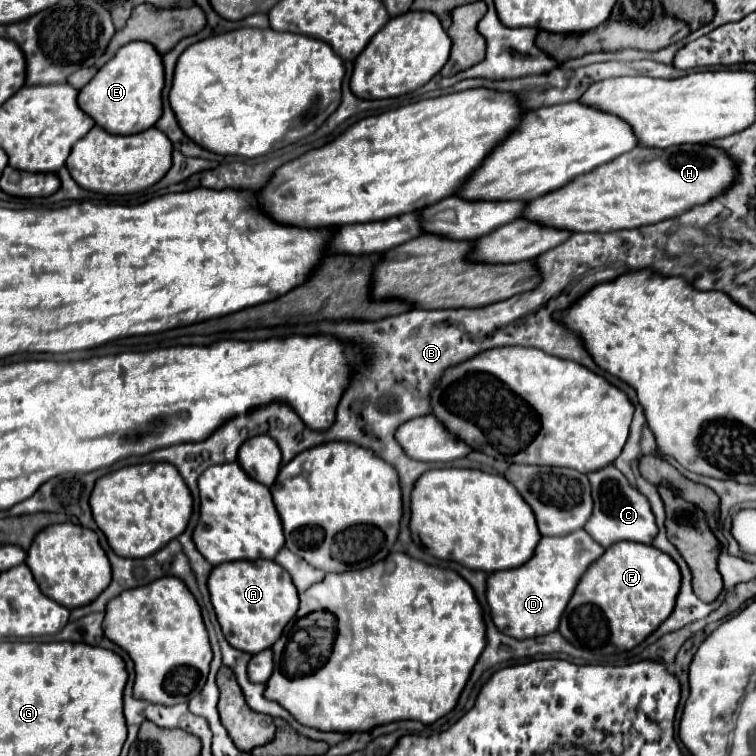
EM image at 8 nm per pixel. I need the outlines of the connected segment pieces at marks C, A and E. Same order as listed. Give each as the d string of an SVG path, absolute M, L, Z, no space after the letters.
M608 465L608 467L604 467L604 469L596 471L596 473L590 473L588 479L592 483L594 513L588 519L588 523L584 525L586 533L594 541L604 545L606 549L612 547L618 541L636 541L636 543L652 545L658 529L656 529L654 515L650 511L650 503L636 487L632 487L628 483L624 473L620 469L616 469L614 465Z
M268 559L232 561L214 567L212 577L208 577L208 591L226 641L250 655L272 647L300 605L290 573Z
M132 41L124 45L80 91L78 105L108 133L132 135L154 127L162 117L164 65L162 55L148 41Z

